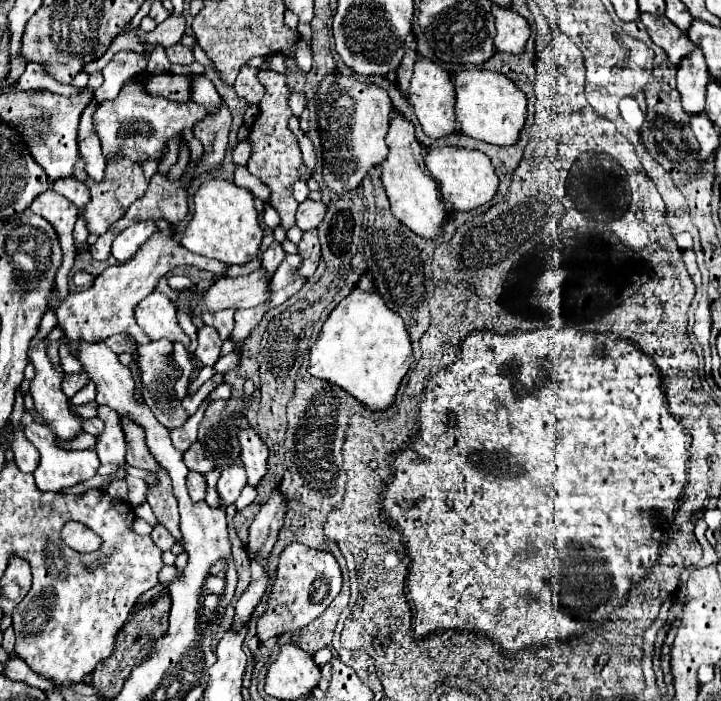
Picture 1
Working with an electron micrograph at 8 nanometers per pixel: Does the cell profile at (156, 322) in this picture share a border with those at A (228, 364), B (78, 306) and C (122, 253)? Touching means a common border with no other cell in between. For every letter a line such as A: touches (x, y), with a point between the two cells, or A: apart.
A: apart
B: touches (135, 318)
C: apart

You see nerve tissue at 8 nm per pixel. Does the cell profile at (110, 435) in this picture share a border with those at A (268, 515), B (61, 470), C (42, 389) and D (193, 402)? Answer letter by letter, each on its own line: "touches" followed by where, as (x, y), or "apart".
A: apart
B: touches (99, 459)
C: apart
D: apart

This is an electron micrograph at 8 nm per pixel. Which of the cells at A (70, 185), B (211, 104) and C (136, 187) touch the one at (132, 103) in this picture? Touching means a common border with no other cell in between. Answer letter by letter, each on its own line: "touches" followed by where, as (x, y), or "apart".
A: apart
B: touches (199, 104)
C: touches (126, 158)

